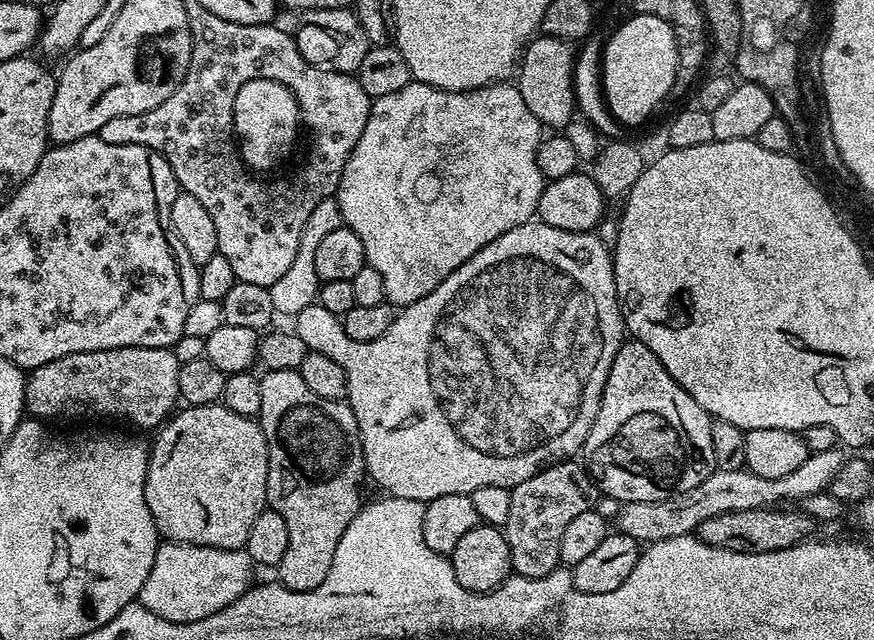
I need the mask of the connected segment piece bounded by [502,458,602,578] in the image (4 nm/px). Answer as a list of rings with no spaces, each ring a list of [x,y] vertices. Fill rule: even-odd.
[[[575,459],[561,460],[540,469],[538,474],[526,478],[510,491],[510,515],[502,525],[506,542],[510,546],[512,570],[526,578],[542,578],[561,567],[558,546],[566,525],[578,514],[593,511],[602,493],[596,487],[587,467],[575,464]]]

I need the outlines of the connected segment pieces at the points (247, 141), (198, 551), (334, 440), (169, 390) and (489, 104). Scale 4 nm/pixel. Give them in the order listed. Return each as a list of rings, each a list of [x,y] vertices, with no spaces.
[[[254,78],[238,90],[238,98],[234,98],[232,131],[238,141],[240,158],[249,169],[264,174],[267,168],[282,163],[291,154],[296,144],[296,131],[301,131],[301,128],[298,102],[282,82]]]
[[[161,543],[156,550],[150,578],[142,586],[139,603],[170,622],[198,622],[234,602],[253,583],[254,565],[247,551],[222,550],[197,544]]]
[[[274,370],[265,371],[260,376],[260,385],[262,386],[262,406],[260,407],[260,429],[268,443],[268,473],[266,474],[266,498],[267,507],[273,508],[286,521],[287,545],[286,554],[282,554],[282,562],[276,565],[274,572],[278,574],[279,583],[283,584],[292,592],[309,592],[314,590],[314,586],[322,586],[326,582],[326,574],[330,574],[330,562],[334,562],[334,550],[338,550],[338,542],[342,542],[342,534],[346,534],[346,526],[350,526],[352,519],[359,514],[362,507],[360,500],[360,487],[366,484],[366,469],[364,467],[364,451],[360,441],[360,431],[358,422],[352,413],[352,407],[344,400],[327,400],[318,398],[306,387],[306,382],[302,382],[300,373],[297,370]]]
[[[126,346],[118,350],[66,354],[66,358],[54,358],[54,362],[46,362],[46,366],[38,366],[27,373],[24,407],[29,417],[45,422],[53,422],[59,416],[113,416],[116,420],[129,420],[136,428],[156,430],[173,415],[180,400],[179,369],[180,363],[171,348]]]
[[[512,82],[488,84],[485,88],[475,88],[469,92],[444,92],[429,84],[410,83],[402,86],[402,90],[394,94],[375,97],[372,101],[370,118],[366,118],[366,130],[362,130],[362,138],[350,154],[346,166],[342,170],[340,184],[336,187],[334,199],[344,219],[343,227],[354,230],[362,241],[365,261],[382,274],[382,282],[386,282],[386,301],[397,309],[418,302],[418,298],[426,298],[458,266],[462,266],[478,250],[482,250],[494,238],[506,234],[506,230],[514,230],[518,226],[529,223],[537,215],[540,207],[540,195],[544,192],[545,178],[538,170],[538,146],[542,139],[542,125],[534,114],[526,107],[526,101]]]

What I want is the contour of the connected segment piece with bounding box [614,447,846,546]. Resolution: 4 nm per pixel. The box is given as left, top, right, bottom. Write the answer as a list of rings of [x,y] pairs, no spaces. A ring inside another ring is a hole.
[[[839,447],[825,452],[813,452],[808,455],[806,462],[798,466],[798,470],[784,475],[782,478],[758,478],[758,474],[749,472],[747,468],[738,470],[722,470],[717,468],[694,490],[686,490],[686,494],[671,496],[658,502],[634,502],[624,504],[617,513],[615,527],[630,538],[640,541],[641,545],[657,544],[666,538],[693,535],[706,518],[718,518],[718,514],[730,514],[734,510],[754,510],[755,508],[771,508],[779,505],[780,500],[799,502],[810,494],[831,489],[832,480],[838,470],[845,464],[845,457],[840,457]]]

